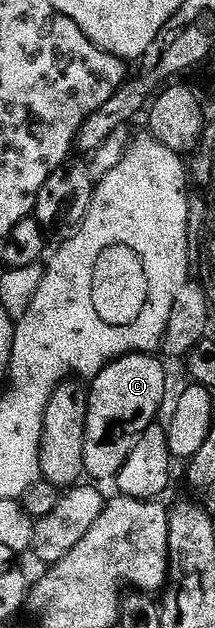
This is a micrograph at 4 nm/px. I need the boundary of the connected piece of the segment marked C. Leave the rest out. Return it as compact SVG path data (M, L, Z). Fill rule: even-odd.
M134 352L132 356L122 356L111 364L106 364L90 381L87 392L87 429L85 430L85 466L84 473L95 480L107 480L119 475L125 458L133 454L133 446L141 438L145 429L160 419L162 399L165 398L164 361L155 354Z

